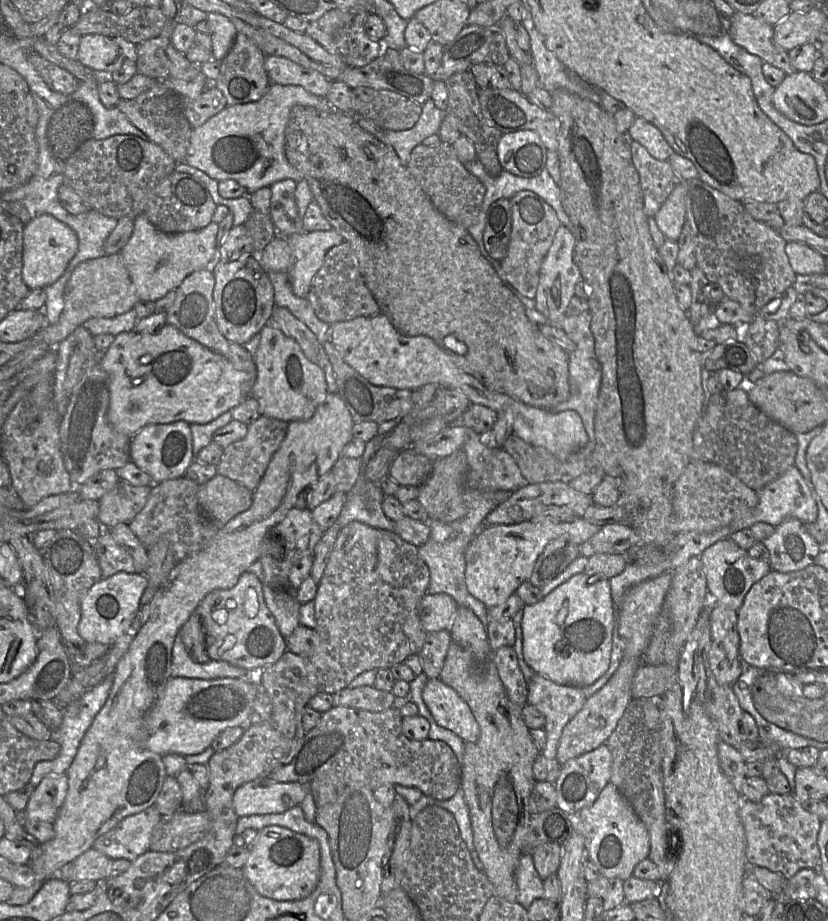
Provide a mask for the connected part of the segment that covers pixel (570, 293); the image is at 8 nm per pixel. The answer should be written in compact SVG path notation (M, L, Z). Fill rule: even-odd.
M561 225L554 237L553 243L545 256L541 268L539 285L534 298L536 309L546 318L551 326L558 327L564 318L570 300L575 296L575 286L583 281L581 272L575 261L576 238L569 228Z

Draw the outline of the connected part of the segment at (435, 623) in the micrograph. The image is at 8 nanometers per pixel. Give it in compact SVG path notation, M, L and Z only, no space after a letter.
M426 593L418 605L418 614L426 633L448 630L459 605L448 594Z

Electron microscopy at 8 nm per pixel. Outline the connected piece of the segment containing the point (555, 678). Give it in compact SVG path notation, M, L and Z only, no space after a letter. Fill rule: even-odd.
M585 573L576 574L541 601L524 605L522 611L523 656L535 673L558 684L585 687L593 684L608 670L615 615L608 579L598 578L595 583L588 584Z

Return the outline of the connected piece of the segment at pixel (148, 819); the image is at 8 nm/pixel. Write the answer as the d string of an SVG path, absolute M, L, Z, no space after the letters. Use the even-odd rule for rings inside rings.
M154 806L127 816L100 835L92 848L110 859L126 859L132 862L149 850L153 828L161 817Z

